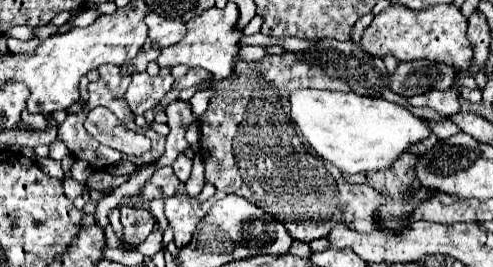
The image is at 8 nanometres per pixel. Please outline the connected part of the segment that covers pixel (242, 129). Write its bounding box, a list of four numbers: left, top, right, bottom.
[201,52,381,242]

